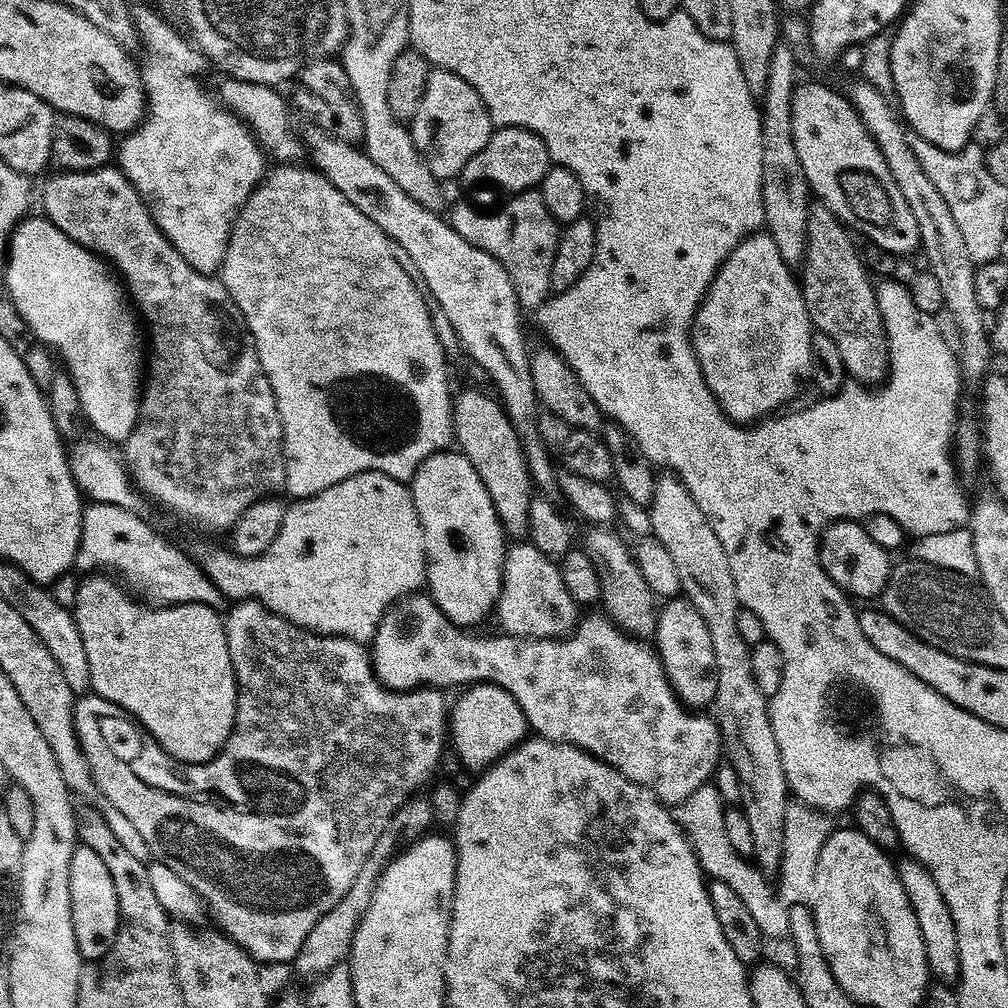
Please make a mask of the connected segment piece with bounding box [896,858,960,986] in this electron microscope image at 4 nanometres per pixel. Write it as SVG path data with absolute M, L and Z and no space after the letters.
M915 858L907 859L899 861L896 870L902 886L905 887L906 898L912 903L914 916L918 920L922 942L925 943L929 973L941 985L955 985L960 979L960 963L958 962L958 934L954 930L954 918L950 918L950 906L946 906L946 898L942 898L942 890L938 890L938 882L934 882L930 870L926 870L926 866Z

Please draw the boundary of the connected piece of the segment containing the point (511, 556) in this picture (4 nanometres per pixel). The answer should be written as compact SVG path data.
M516 542L507 549L504 558L504 579L500 582L500 599L496 601L495 615L500 615L500 624L509 636L522 636L526 640L559 640L572 635L578 623L578 606L562 582L557 561L530 542Z

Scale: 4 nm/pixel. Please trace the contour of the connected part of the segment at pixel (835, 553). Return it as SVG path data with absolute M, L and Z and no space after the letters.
M837 520L828 525L820 537L820 565L843 592L857 601L872 602L875 596L876 599L883 597L888 576L894 567L893 561L888 560L891 560L888 551L866 534L863 523L855 520Z

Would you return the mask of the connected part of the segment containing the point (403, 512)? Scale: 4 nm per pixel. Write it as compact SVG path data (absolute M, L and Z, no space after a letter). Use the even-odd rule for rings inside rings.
M363 472L354 474L326 490L322 490L313 496L293 499L285 507L282 526L270 542L270 550L266 550L257 556L238 556L231 551L222 548L214 552L195 553L194 559L199 564L200 569L207 574L216 585L220 587L220 593L229 601L239 602L241 600L256 600L260 604L265 604L274 614L286 618L290 623L304 628L307 632L322 632L325 636L348 636L351 640L361 642L371 641L372 635L376 632L376 627L380 625L380 619L384 613L400 599L401 596L409 595L417 590L423 589L426 584L426 565L424 563L424 535L422 526L418 518L418 510L412 501L412 493L401 481L390 478L381 472Z

